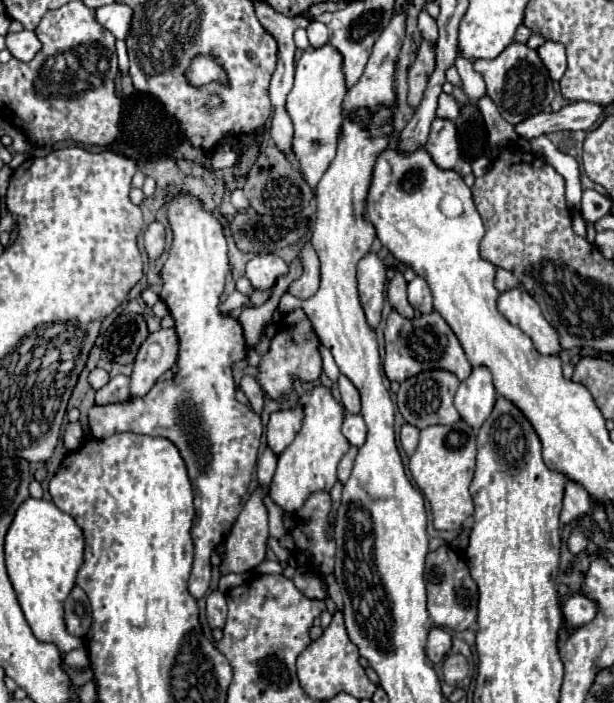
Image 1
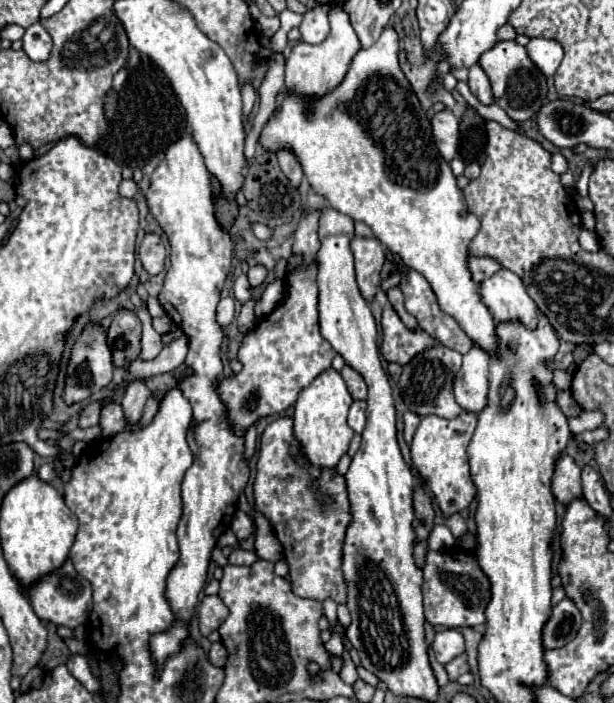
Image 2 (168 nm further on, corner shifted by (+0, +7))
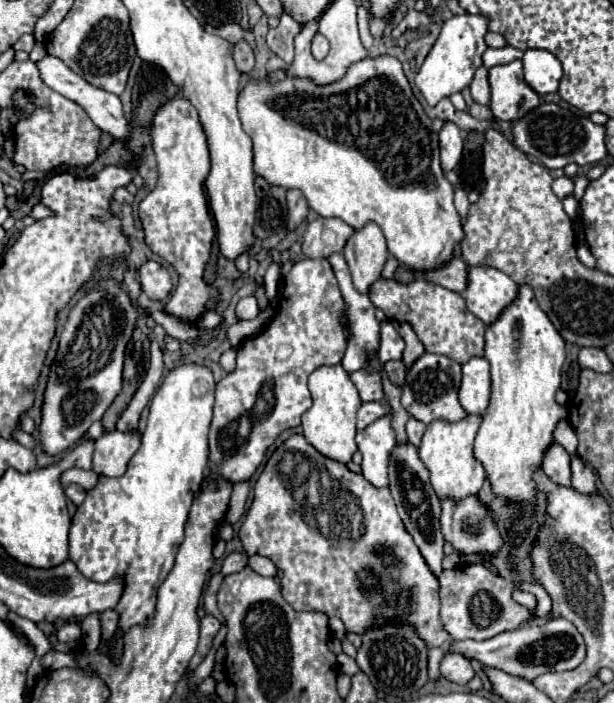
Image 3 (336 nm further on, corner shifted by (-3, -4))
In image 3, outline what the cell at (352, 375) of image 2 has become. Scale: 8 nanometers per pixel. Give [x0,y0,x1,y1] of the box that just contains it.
[351,370,383,402]

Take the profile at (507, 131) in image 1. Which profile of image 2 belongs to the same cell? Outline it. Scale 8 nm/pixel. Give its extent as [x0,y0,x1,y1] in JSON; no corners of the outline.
[468,63,494,105]

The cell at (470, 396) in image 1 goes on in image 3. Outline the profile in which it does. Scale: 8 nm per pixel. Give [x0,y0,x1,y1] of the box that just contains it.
[459,358,489,416]

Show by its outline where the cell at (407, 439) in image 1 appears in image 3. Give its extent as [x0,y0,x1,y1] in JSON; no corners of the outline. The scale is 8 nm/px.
[407,418,425,446]

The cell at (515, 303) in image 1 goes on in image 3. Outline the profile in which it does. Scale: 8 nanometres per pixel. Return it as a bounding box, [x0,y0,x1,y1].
[465,268,519,324]

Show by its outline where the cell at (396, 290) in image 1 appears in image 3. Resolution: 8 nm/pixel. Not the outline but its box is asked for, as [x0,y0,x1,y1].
[397,322,425,368]

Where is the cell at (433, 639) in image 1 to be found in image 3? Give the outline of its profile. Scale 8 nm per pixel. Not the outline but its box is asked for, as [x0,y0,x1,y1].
[441,652,475,684]

